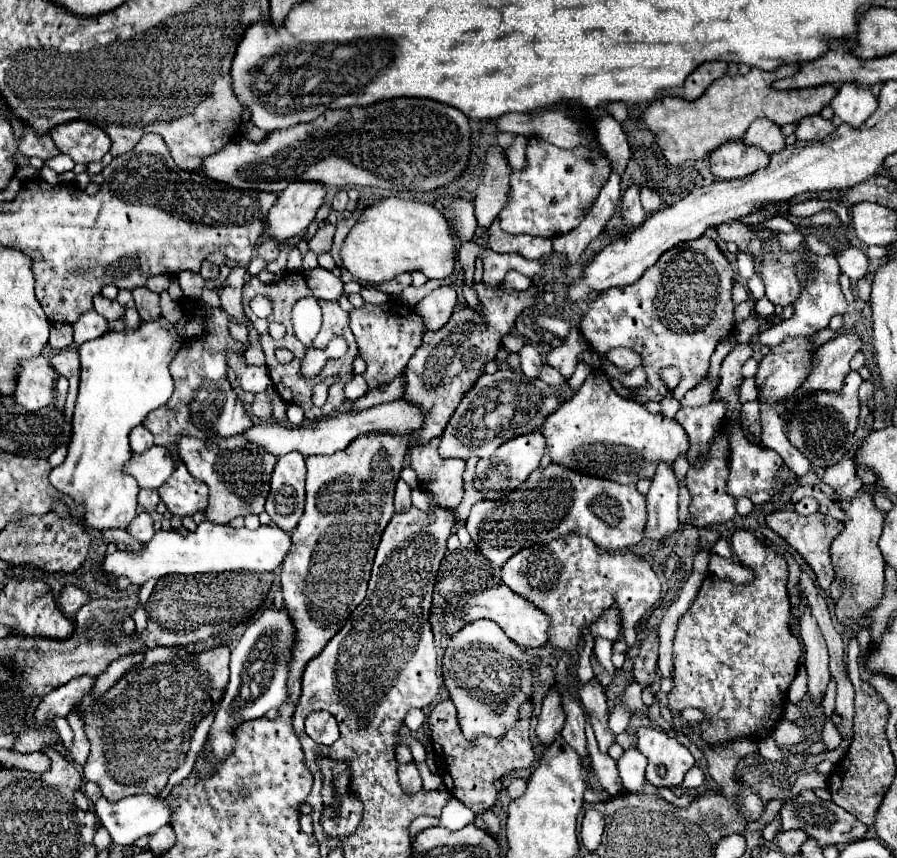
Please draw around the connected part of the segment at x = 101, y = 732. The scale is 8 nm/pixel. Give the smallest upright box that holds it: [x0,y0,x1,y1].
[72,646,230,800]

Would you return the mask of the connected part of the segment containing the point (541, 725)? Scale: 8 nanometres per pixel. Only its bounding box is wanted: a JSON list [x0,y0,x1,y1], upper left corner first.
[536,692,564,746]

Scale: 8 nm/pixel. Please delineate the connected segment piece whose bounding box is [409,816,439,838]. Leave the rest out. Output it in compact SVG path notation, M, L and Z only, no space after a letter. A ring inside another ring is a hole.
M420 816L416 818L409 827L410 837L413 838L418 832L430 826L437 826L439 822L438 817Z

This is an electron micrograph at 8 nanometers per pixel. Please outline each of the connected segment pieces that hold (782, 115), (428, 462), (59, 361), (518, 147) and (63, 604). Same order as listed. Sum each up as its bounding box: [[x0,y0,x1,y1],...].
[[644,68,838,164],[410,438,464,508],[50,348,80,422],[506,136,528,168],[58,584,90,620]]

